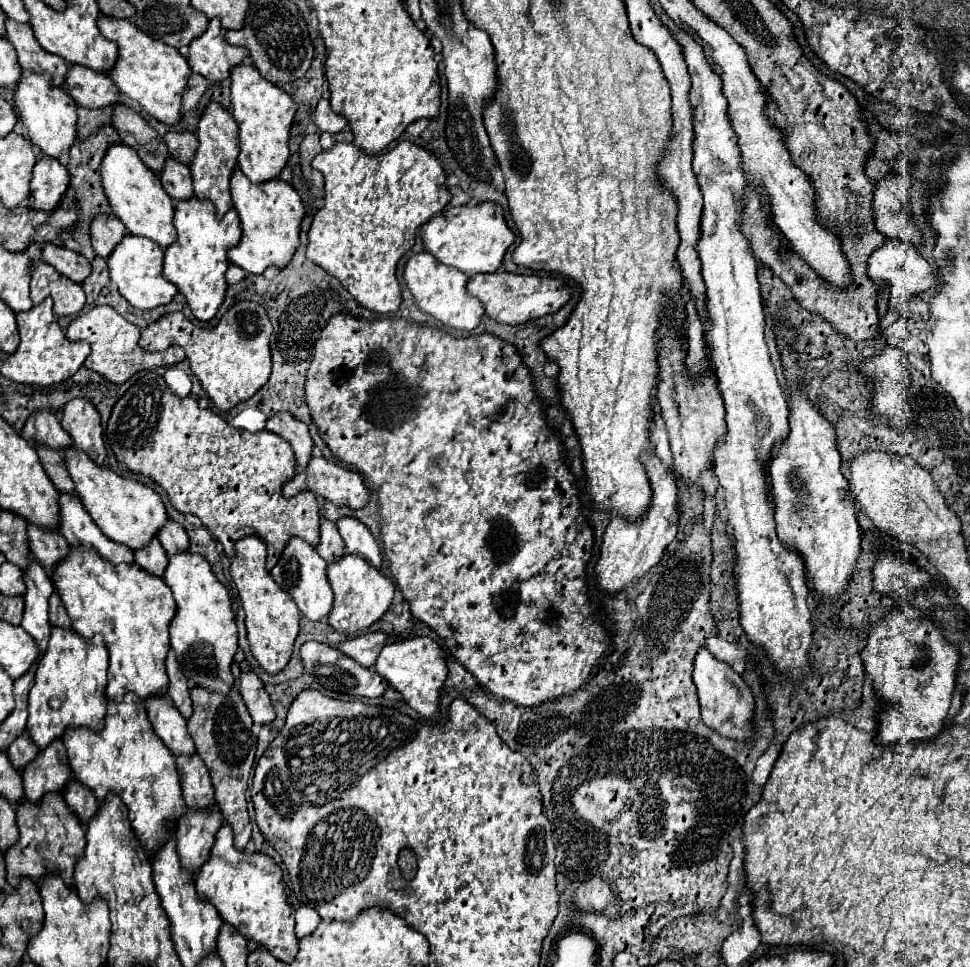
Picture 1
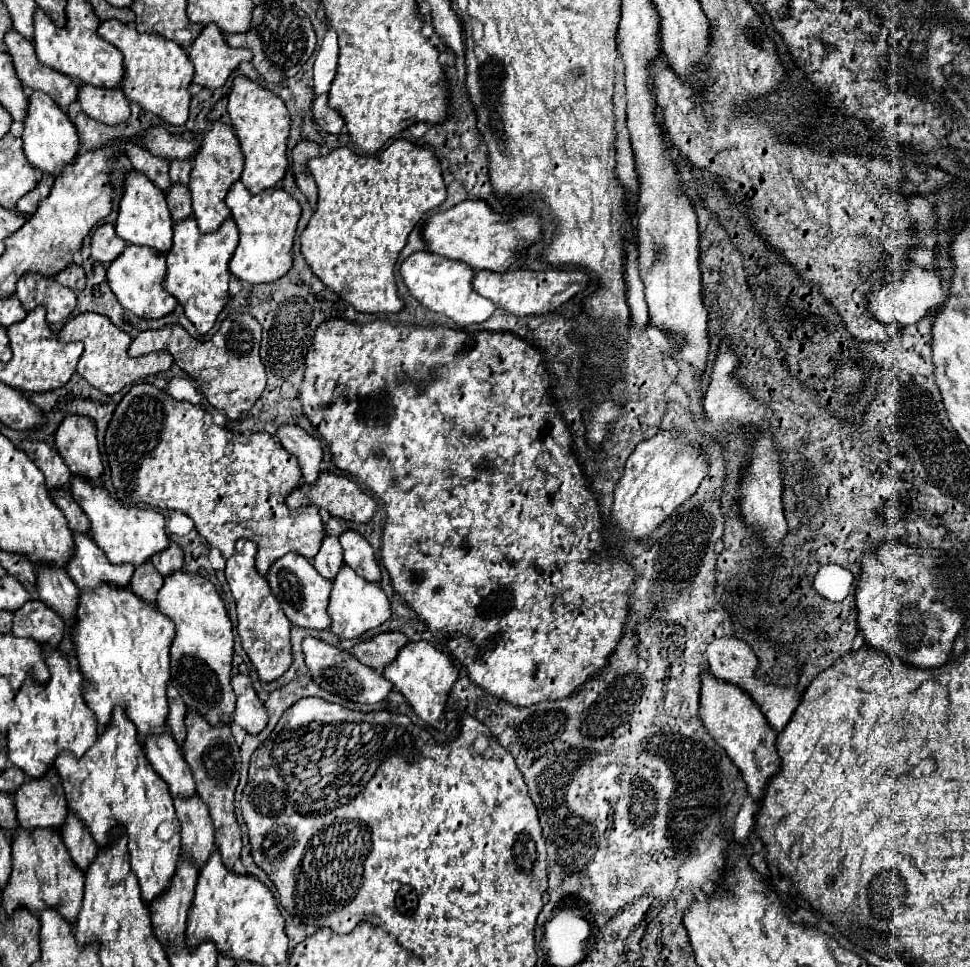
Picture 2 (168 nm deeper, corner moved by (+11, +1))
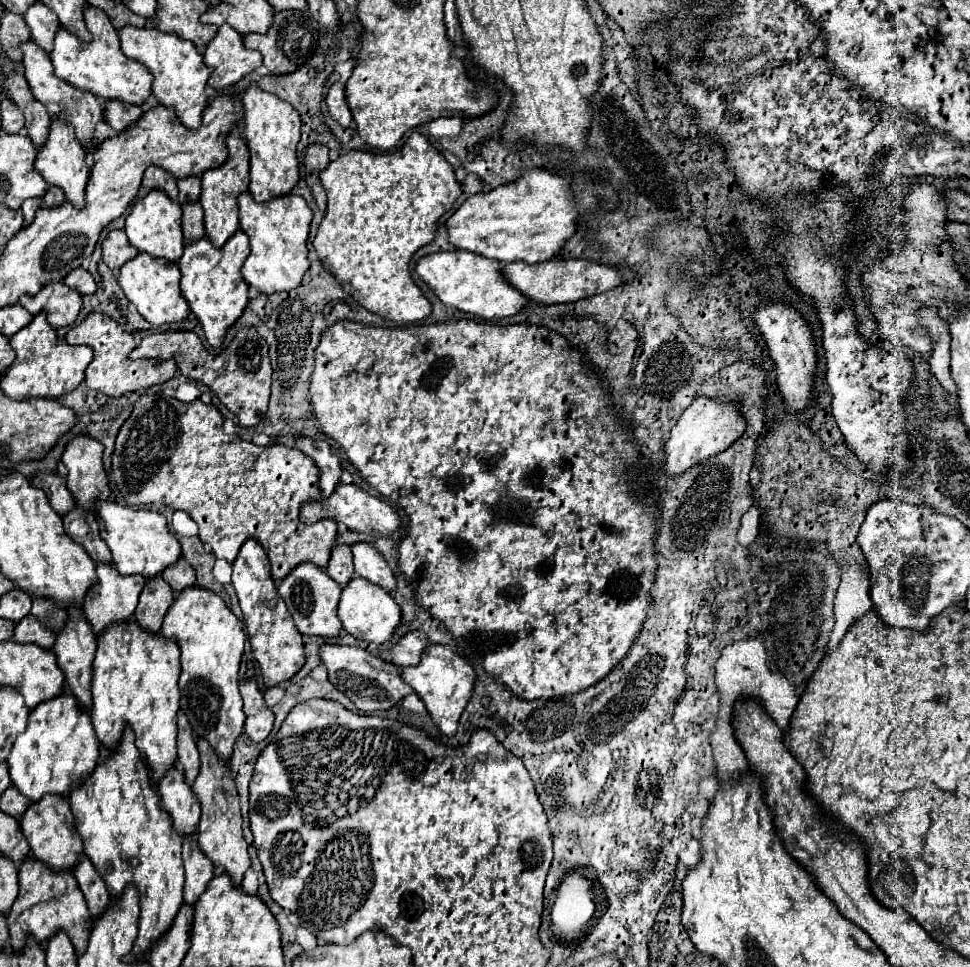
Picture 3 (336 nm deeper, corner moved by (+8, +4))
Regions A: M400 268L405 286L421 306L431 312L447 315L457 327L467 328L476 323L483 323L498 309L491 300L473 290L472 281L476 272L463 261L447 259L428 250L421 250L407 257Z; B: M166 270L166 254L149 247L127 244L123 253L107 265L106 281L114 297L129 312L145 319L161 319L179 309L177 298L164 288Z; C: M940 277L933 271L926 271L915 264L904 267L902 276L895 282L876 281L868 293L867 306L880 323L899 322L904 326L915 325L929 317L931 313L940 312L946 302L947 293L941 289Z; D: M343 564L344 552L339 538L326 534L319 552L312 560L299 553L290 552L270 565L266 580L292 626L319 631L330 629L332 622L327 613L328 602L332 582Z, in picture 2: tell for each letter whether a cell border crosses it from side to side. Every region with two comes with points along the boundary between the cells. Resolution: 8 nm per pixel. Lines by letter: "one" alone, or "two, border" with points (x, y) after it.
A: one
B: one
C: one
D: two, border (312, 560), (312, 566), (320, 574), (332, 581)

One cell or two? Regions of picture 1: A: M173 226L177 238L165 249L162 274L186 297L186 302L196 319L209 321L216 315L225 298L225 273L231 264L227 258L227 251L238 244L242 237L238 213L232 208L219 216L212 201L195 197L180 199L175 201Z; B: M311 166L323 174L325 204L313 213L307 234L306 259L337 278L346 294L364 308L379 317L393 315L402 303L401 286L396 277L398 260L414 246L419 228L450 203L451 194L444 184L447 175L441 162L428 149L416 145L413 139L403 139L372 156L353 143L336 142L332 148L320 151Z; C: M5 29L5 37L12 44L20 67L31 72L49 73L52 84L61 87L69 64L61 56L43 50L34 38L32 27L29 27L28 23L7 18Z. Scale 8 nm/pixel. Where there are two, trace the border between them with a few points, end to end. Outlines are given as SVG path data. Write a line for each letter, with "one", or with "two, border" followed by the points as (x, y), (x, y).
A: one
B: one
C: one

